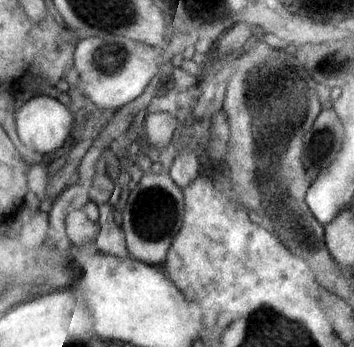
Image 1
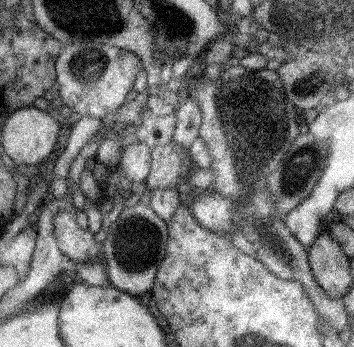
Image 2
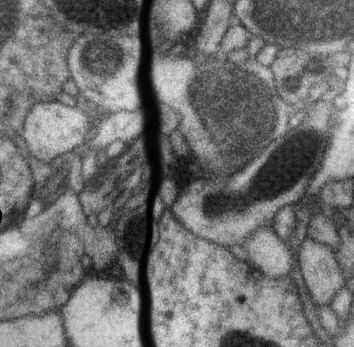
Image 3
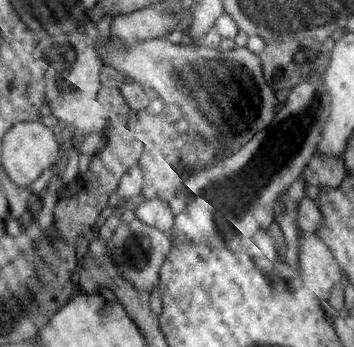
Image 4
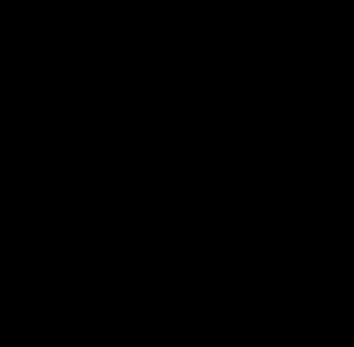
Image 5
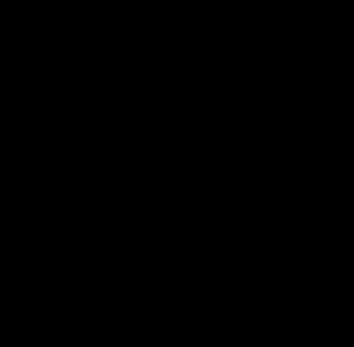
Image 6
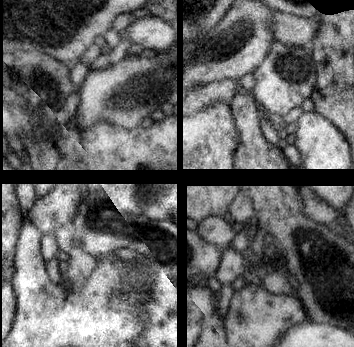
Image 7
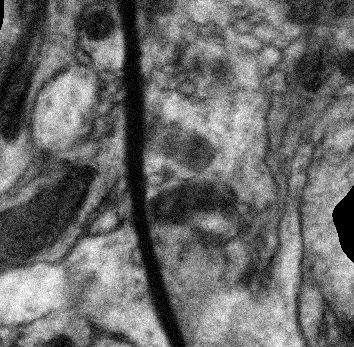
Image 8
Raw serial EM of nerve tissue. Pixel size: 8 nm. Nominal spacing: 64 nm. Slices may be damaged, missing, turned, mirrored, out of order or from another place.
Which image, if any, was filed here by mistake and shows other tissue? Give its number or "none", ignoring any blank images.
none

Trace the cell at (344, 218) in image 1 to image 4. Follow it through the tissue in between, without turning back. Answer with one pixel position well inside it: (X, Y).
(319, 271)

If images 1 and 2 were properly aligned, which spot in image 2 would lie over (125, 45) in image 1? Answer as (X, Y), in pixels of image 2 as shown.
(106, 53)

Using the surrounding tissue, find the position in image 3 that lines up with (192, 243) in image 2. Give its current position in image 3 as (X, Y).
(177, 240)

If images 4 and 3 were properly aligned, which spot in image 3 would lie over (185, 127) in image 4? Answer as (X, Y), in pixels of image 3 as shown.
(188, 133)

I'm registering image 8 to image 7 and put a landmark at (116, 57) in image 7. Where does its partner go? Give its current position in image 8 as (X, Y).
(229, 35)

